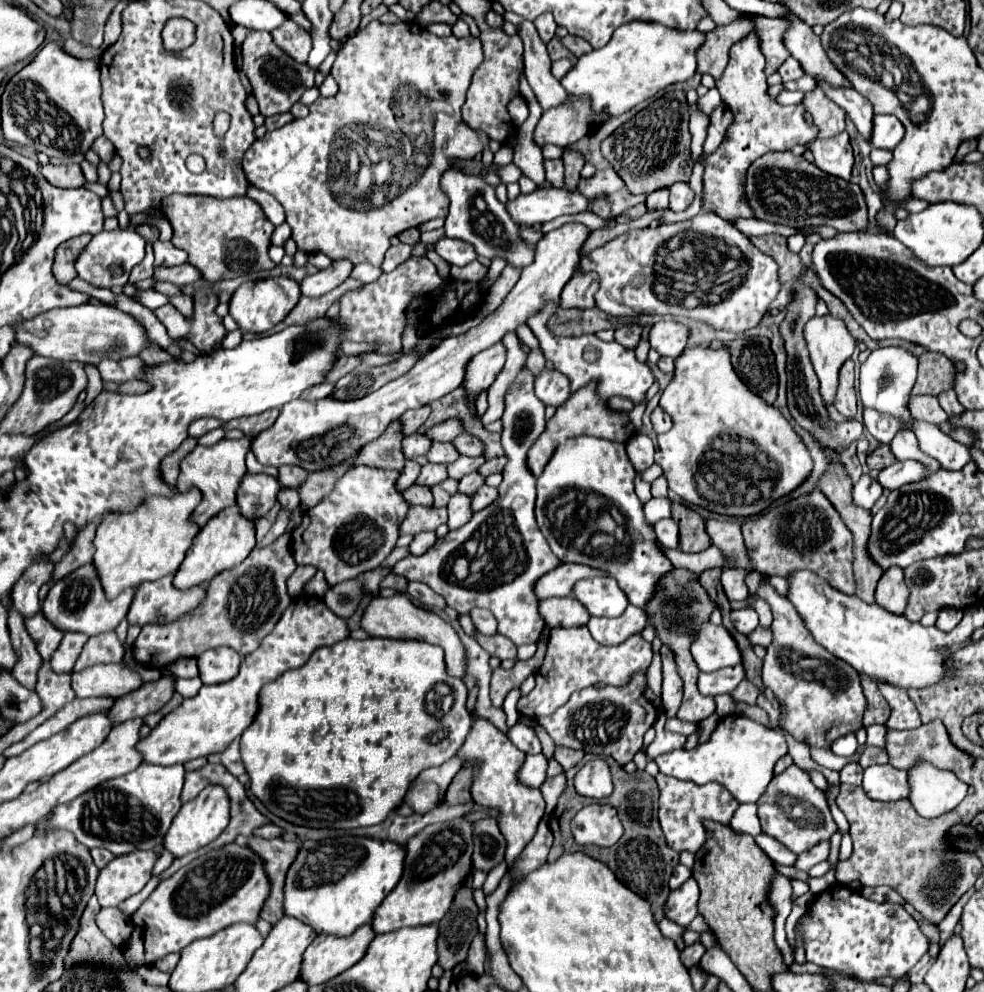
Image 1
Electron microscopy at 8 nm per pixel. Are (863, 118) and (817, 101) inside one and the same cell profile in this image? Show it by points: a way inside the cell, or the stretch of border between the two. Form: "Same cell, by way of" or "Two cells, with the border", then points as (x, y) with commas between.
Two cells, with the border (819, 84), (821, 90), (824, 90), (824, 93), (834, 103), (837, 103), (837, 106), (840, 106), (842, 109), (844, 109), (845, 114), (847, 115)

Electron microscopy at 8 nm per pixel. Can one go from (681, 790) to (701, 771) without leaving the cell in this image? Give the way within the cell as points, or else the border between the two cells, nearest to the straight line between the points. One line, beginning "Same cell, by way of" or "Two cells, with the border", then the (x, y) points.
Two cells, with the border (660, 773), (681, 779), (682, 781), (696, 783), (696, 785), (707, 785), (713, 782), (719, 783), (722, 787), (728, 789), (741, 804)

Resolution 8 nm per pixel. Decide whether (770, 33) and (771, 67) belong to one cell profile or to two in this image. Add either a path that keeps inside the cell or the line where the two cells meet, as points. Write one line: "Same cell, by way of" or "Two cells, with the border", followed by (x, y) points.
Same cell, by way of (774, 50)

